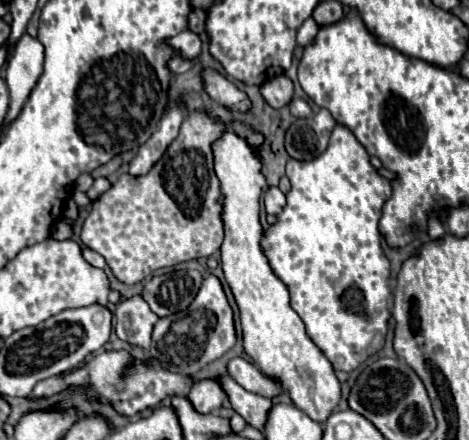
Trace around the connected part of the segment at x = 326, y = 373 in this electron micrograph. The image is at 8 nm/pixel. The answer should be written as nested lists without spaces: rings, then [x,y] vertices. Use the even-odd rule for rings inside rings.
[[[230,130],[222,132],[222,136],[216,142],[212,142],[212,154],[214,154],[214,172],[220,180],[220,202],[222,202],[222,222],[224,222],[224,242],[220,248],[222,270],[224,270],[226,282],[230,284],[230,290],[236,298],[236,304],[240,308],[244,350],[252,358],[256,368],[260,368],[264,374],[280,380],[284,390],[290,394],[292,402],[302,412],[306,412],[316,422],[324,422],[330,416],[332,408],[340,400],[340,382],[334,376],[334,368],[328,362],[328,358],[320,352],[320,348],[306,334],[306,326],[304,326],[302,318],[290,306],[290,292],[288,292],[286,284],[274,274],[272,266],[262,250],[264,228],[260,224],[260,196],[266,186],[266,176],[262,172],[264,158],[256,148],[252,148],[246,142],[246,138],[238,136]]]

